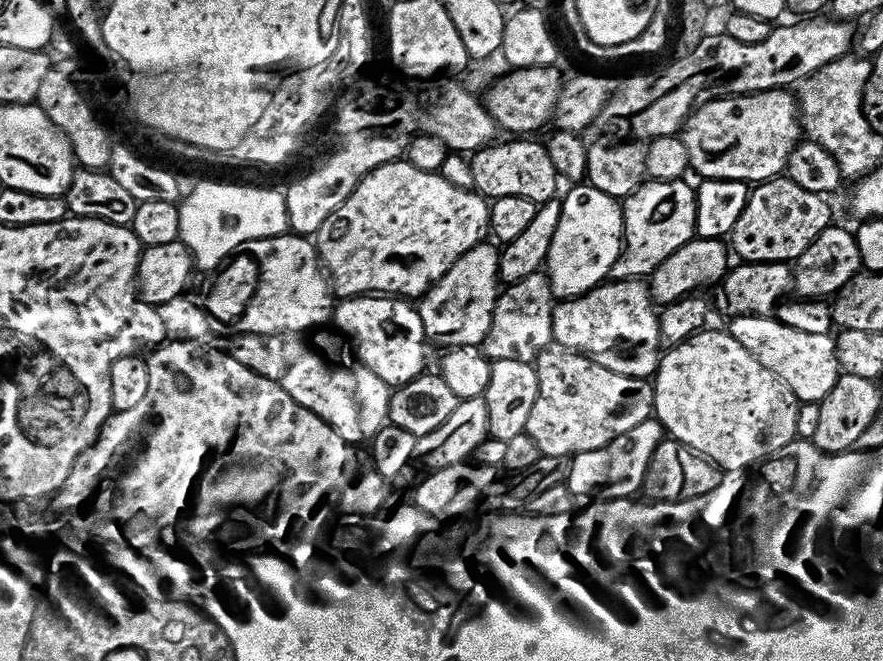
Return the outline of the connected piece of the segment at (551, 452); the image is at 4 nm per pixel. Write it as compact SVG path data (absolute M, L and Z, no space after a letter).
M579 350L556 351L545 351L536 364L538 398L534 398L534 406L530 406L530 418L526 418L524 427L530 438L538 442L538 450L542 456L571 458L579 455L582 450L596 450L598 446L606 446L606 442L645 423L649 419L647 416L653 415L656 393L645 377L615 372Z

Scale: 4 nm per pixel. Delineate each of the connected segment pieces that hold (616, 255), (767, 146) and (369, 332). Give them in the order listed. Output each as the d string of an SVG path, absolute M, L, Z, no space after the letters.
M587 182L576 184L560 200L558 230L554 230L554 242L550 242L546 272L552 275L558 287L571 294L588 292L613 275L616 262L622 255L623 239L624 209L621 201Z
M771 88L765 92L749 92L746 96L728 96L701 119L704 128L691 128L683 133L682 139L688 148L688 161L691 171L705 180L743 180L759 182L779 176L788 167L788 156L802 139L800 120L796 117L796 100L791 91Z
M360 294L355 297L356 300L352 304L352 328L356 331L356 348L360 351L359 359L367 365L368 368L374 370L378 374L378 378L382 378L382 382L389 386L399 386L410 382L415 376L425 375L426 369L424 368L428 364L428 339L436 332L436 324L428 317L428 312L422 305L416 304L415 299L405 298L399 294Z

